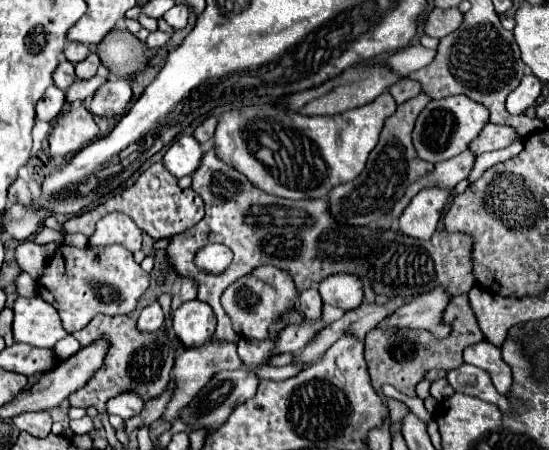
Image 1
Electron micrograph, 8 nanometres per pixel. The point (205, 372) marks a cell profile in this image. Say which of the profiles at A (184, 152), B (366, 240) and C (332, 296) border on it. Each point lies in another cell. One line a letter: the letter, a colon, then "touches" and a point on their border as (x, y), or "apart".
A: apart
B: touches (224, 340)
C: apart

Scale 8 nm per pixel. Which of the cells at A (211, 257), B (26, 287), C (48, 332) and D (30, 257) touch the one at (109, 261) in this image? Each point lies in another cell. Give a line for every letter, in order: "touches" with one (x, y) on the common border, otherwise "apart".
A: apart
B: touches (35, 287)
C: touches (56, 310)
D: touches (44, 262)

